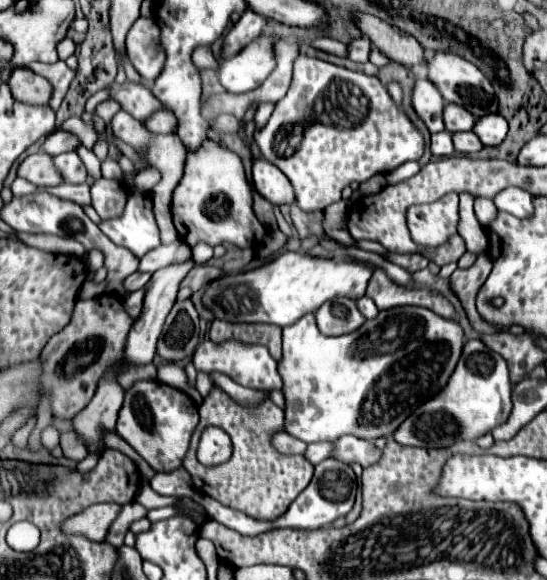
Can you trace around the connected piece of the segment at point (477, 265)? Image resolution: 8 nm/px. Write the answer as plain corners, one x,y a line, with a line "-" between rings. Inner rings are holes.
483,253
477,257
477,261
469,267
469,269
455,269
453,275
449,277
449,287
451,291
459,297
467,317
469,317
469,323
475,331
479,333
495,333
496,329
493,325
485,323
481,319
481,315
477,313
475,309
475,297
477,297
477,291
479,287
485,283
485,279
489,277
491,273
491,261
489,257

